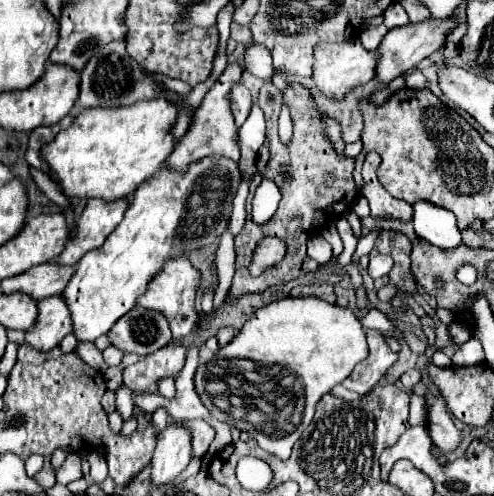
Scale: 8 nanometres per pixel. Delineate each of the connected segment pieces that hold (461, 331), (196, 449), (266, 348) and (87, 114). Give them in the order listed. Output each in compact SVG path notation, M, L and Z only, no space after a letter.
M455 322L449 326L449 332L451 332L455 344L463 344L471 338L471 330L467 326L461 326L461 324L455 324Z
M196 419L195 422L187 422L187 426L193 434L193 456L203 456L215 438L215 428L200 419Z
M287 296L287 298L279 298L279 300L259 308L245 322L245 326L239 330L239 334L217 354L221 360L249 358L265 368L271 368L271 364L279 364L283 370L291 372L295 376L295 382L299 384L299 388L303 388L303 399L298 399L297 402L303 408L303 414L301 414L299 428L295 428L295 432L277 438L267 435L255 427L245 430L245 432L249 432L251 438L257 440L257 444L263 450L279 456L281 460L287 460L291 456L293 444L301 438L301 432L311 422L317 400L333 388L331 380L335 380L335 384L343 382L351 374L355 364L365 360L367 344L365 344L365 330L351 306L329 304L329 302L325 302L321 298L313 298L313 296L307 296L307 298Z
M163 98L119 108L89 108L43 148L43 158L55 178L59 178L61 190L69 200L101 198L111 202L133 194L143 180L159 172L177 144L171 134L175 118L177 108Z

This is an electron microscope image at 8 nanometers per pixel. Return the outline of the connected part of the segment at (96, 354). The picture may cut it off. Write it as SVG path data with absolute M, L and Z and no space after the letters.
M79 342L75 352L77 352L77 356L79 356L83 362L87 362L89 366L93 366L95 370L99 370L99 372L105 372L105 370L107 370L107 364L103 362L103 356L101 356L101 352L95 348L95 344Z

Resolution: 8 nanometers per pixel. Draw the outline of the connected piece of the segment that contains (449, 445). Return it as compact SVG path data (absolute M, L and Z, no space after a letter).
M439 393L435 396L433 408L429 410L429 424L427 426L429 426L431 440L435 446L439 446L445 452L457 448L457 444L461 440L461 432L451 422L451 418L447 414L445 400Z

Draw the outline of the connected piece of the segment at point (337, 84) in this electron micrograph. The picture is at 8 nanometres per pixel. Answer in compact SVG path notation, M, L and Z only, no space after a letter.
M357 36L349 38L347 42L319 42L315 48L313 78L327 96L341 100L355 86L361 86L375 76L375 60L379 60L379 50L371 52L363 48Z

